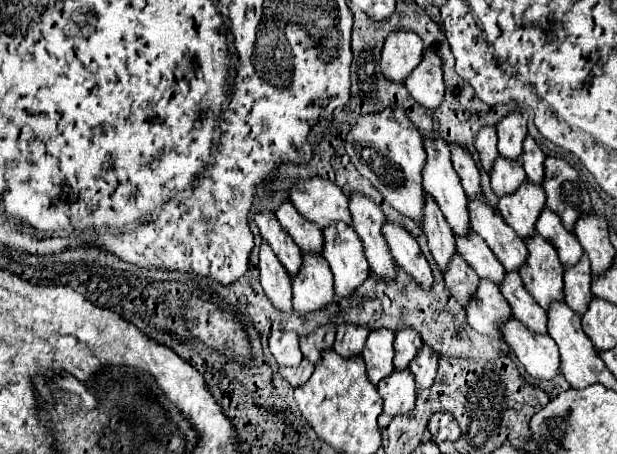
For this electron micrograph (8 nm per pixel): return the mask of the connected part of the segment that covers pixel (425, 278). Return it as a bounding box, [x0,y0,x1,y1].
[382,222,432,288]

